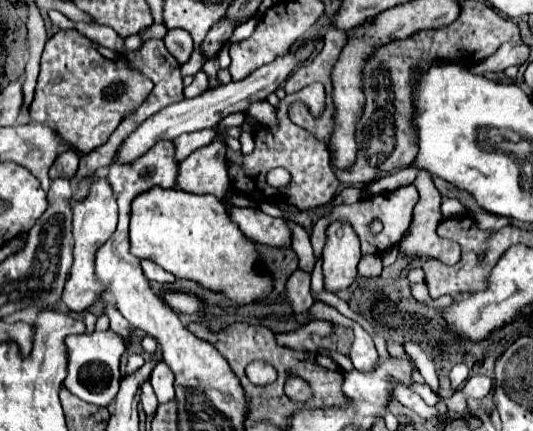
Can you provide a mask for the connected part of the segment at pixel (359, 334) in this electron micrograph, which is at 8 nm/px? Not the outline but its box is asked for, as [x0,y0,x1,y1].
[347,325,377,371]

